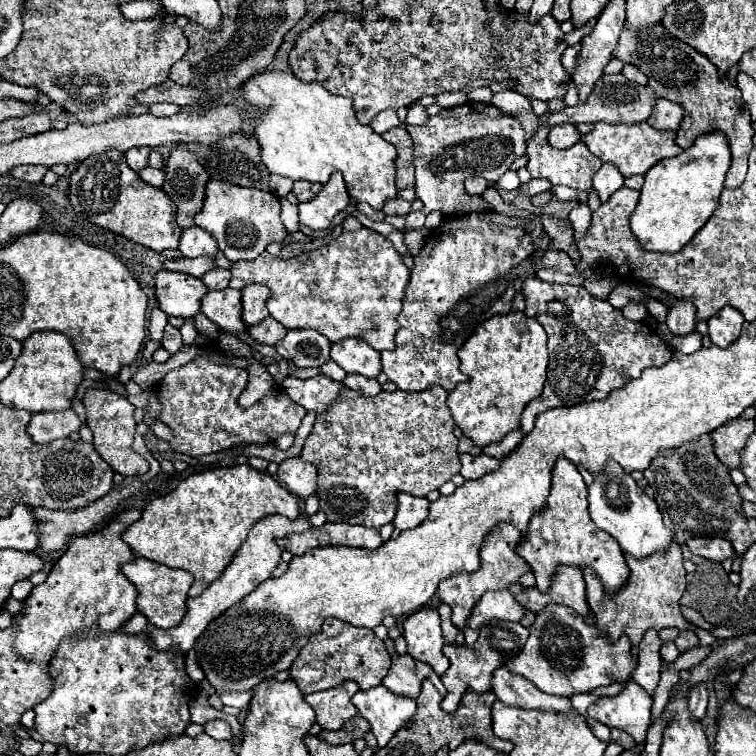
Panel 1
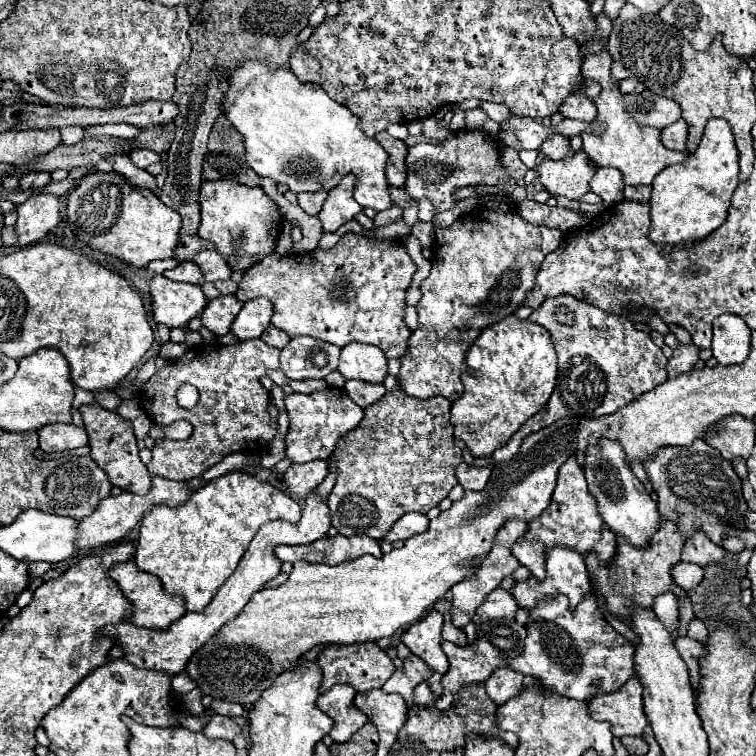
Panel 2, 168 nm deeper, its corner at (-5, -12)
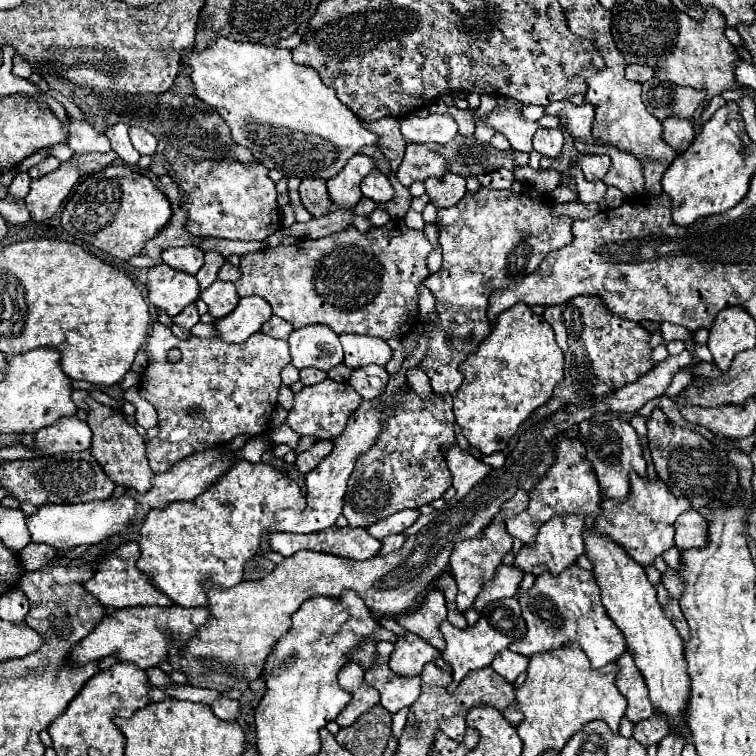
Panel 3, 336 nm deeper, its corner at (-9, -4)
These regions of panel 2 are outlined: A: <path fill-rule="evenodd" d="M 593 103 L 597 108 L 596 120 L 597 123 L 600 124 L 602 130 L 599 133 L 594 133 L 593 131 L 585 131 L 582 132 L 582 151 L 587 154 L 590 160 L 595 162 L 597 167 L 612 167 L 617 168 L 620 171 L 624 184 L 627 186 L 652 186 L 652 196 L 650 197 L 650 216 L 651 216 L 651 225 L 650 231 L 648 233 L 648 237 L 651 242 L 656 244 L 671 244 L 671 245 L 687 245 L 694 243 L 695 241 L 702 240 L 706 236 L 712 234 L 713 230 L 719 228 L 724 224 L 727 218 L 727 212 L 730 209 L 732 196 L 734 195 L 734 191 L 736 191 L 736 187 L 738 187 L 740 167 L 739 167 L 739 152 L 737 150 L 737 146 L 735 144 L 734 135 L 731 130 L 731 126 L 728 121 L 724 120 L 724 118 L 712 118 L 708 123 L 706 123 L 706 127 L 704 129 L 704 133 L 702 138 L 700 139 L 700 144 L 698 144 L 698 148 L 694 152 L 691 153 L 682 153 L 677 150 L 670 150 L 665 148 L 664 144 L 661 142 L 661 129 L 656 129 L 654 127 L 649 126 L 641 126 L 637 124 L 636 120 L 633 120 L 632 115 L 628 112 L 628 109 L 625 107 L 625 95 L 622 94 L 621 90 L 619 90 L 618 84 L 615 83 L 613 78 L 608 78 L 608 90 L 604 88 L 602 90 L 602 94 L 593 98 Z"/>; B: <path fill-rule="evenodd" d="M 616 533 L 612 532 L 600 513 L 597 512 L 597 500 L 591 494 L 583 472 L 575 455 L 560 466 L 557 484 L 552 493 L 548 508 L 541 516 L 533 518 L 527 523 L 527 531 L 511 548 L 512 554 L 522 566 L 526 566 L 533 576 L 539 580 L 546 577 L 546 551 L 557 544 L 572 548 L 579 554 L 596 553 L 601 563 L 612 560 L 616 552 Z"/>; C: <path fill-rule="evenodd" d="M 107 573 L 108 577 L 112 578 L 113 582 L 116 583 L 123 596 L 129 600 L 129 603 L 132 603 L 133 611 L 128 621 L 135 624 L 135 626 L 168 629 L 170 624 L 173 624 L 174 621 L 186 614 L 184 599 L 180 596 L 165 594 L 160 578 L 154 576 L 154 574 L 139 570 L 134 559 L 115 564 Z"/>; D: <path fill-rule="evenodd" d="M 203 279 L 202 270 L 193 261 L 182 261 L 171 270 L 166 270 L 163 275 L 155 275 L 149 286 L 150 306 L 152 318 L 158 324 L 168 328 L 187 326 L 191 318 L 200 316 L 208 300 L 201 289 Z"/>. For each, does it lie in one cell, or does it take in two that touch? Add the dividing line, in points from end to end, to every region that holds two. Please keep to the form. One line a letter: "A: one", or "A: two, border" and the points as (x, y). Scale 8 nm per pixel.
A: two, border (687, 153), (685, 160), (666, 166), (653, 179), (651, 184)
B: one
C: one
D: two, border (163, 275), (175, 281), (200, 283)

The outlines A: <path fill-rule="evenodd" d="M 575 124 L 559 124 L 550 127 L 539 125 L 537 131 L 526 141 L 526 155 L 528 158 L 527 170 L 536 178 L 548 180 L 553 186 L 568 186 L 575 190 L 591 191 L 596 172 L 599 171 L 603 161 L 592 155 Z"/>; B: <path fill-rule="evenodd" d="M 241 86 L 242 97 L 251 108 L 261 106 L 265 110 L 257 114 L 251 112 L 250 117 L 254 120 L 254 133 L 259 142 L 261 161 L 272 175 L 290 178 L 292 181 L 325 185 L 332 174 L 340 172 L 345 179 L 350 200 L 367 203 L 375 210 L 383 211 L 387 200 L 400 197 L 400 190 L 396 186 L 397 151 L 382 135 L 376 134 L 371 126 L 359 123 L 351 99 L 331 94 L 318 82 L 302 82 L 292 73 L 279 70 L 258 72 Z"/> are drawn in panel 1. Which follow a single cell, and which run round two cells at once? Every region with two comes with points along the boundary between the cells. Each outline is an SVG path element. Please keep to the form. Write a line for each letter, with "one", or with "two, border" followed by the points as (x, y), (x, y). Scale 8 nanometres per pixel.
A: two, border (550, 127), (547, 139), (555, 147), (570, 147), (575, 142), (581, 141)
B: one

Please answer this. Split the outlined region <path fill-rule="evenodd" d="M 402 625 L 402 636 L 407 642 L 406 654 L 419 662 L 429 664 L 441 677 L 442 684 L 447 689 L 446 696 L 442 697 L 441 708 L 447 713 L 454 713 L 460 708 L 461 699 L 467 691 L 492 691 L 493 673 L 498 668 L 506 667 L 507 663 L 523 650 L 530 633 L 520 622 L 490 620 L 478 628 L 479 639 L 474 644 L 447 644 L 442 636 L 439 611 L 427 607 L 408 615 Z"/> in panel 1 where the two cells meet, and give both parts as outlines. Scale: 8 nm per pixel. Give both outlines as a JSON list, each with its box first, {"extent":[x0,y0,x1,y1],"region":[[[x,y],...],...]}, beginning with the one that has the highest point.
[{"extent":[402,607,450,677],"region":[[[427,607],[418,609],[408,615],[402,625],[402,636],[407,642],[406,654],[429,664],[439,677],[443,676],[450,662],[442,652],[446,643],[442,636],[439,611]]]},{"extent":[440,620,530,713],"region":[[[490,620],[478,629],[479,639],[470,646],[450,643],[443,645],[443,655],[450,662],[447,672],[440,676],[443,686],[447,689],[446,696],[442,697],[441,708],[447,713],[454,713],[460,708],[461,699],[467,691],[475,693],[492,691],[493,673],[498,668],[506,667],[507,663],[523,650],[523,645],[527,643],[530,633],[527,627],[521,625],[520,622],[502,620]]]}]

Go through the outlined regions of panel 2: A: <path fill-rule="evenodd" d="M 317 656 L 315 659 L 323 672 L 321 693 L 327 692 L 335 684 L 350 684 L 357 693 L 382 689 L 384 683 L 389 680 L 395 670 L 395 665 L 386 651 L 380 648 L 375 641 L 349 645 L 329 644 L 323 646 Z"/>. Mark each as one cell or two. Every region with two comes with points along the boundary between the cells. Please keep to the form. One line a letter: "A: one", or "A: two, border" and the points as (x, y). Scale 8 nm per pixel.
A: one

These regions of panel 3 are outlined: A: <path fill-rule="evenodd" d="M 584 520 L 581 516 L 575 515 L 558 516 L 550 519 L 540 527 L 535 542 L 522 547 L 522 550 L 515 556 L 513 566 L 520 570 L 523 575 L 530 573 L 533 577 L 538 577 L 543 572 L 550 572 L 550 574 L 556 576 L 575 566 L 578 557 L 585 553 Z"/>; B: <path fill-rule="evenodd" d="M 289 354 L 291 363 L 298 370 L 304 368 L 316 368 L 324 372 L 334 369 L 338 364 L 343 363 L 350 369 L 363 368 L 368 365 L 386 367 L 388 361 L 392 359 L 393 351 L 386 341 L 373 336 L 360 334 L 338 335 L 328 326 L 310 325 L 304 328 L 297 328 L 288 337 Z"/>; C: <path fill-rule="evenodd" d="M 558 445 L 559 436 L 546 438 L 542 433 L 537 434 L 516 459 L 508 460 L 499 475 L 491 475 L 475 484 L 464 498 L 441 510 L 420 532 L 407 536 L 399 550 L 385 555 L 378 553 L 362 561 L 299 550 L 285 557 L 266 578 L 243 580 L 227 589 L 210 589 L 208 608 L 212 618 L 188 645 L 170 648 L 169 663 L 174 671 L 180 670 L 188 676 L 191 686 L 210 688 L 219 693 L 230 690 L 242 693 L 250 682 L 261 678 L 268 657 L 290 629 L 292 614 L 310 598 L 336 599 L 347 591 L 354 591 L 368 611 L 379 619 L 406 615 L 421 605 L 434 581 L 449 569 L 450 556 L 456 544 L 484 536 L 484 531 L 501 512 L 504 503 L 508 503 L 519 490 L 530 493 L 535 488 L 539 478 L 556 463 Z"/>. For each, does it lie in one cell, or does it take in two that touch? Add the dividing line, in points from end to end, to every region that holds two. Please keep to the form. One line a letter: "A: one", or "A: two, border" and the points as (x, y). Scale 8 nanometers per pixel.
A: one
B: two, border (339, 335), (342, 349), (343, 362)
C: one

